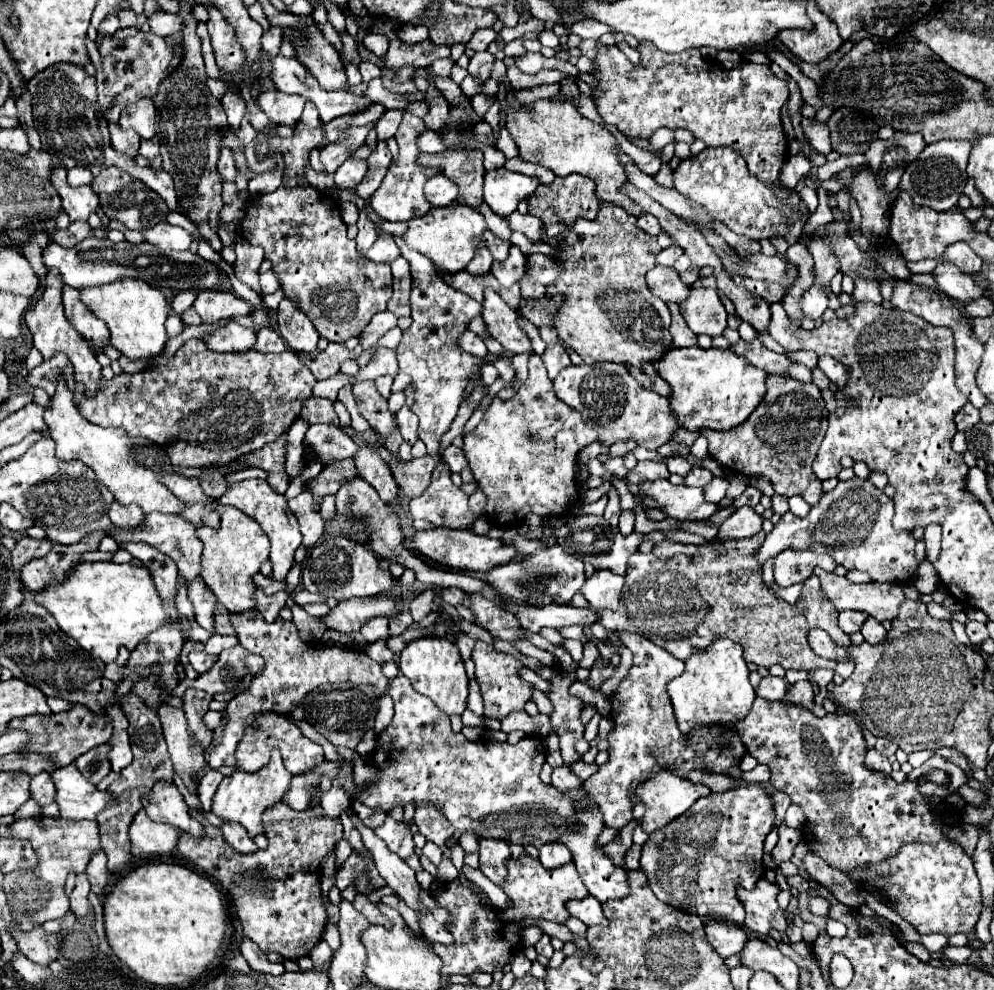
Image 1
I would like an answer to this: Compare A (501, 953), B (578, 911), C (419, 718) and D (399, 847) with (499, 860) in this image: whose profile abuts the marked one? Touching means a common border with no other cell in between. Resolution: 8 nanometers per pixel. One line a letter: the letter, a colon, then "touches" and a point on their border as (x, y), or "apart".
A: touches (507, 870)
B: apart
C: touches (495, 839)
D: apart

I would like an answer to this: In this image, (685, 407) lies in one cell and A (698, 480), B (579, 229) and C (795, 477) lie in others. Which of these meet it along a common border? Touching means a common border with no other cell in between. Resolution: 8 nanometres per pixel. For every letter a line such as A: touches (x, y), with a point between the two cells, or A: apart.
A: apart
B: touches (664, 355)
C: touches (748, 415)

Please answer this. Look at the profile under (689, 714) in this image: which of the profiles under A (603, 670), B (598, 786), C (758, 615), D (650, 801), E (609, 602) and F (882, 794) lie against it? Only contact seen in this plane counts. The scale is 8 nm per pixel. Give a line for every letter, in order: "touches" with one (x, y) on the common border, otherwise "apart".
A: apart
B: touches (674, 713)
C: touches (717, 638)
D: apart
E: apart
F: touches (747, 714)

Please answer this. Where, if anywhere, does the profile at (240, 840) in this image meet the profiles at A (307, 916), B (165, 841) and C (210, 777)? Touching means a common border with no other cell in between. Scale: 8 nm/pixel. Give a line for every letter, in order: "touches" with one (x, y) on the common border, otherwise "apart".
A: touches (232, 846)
B: apart
C: apart

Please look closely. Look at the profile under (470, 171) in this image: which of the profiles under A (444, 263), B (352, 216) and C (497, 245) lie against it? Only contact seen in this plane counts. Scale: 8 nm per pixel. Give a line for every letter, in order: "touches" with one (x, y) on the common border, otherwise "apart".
A: touches (466, 204)
B: apart
C: apart

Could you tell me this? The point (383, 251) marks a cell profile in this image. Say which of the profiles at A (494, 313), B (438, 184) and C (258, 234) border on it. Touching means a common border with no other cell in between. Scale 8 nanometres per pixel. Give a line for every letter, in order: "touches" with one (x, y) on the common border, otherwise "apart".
A: apart
B: apart
C: touches (377, 262)

